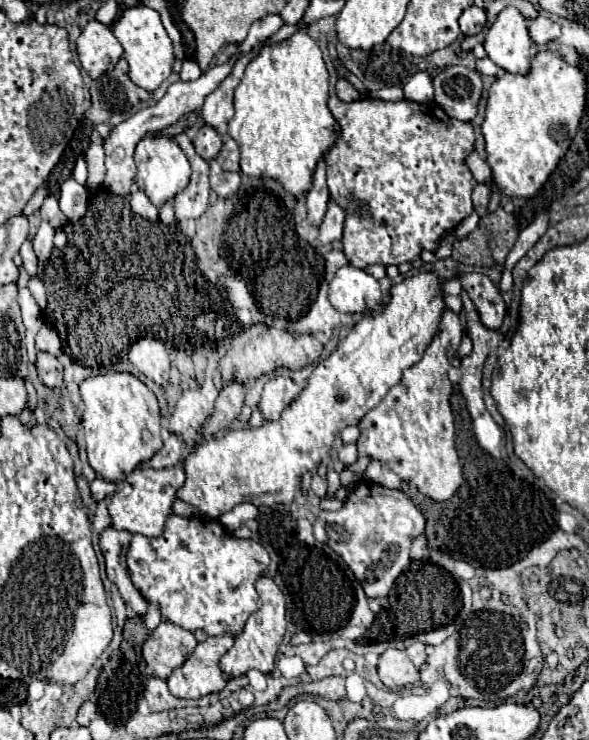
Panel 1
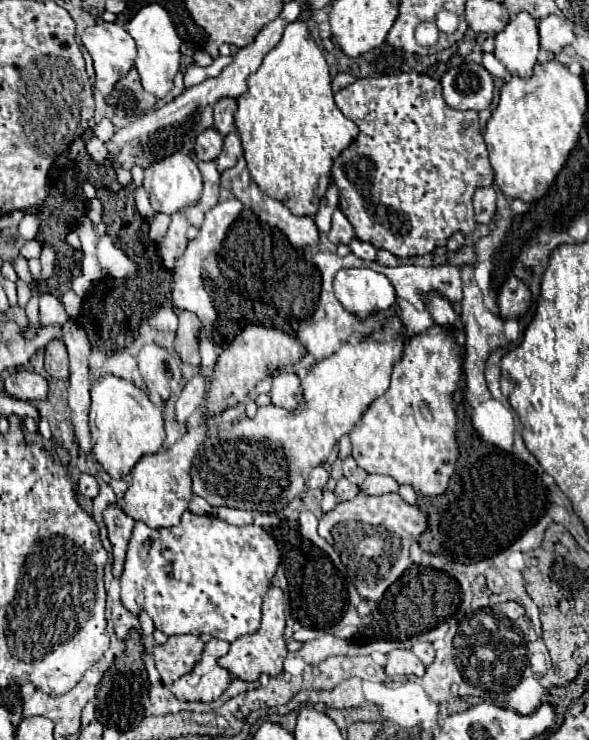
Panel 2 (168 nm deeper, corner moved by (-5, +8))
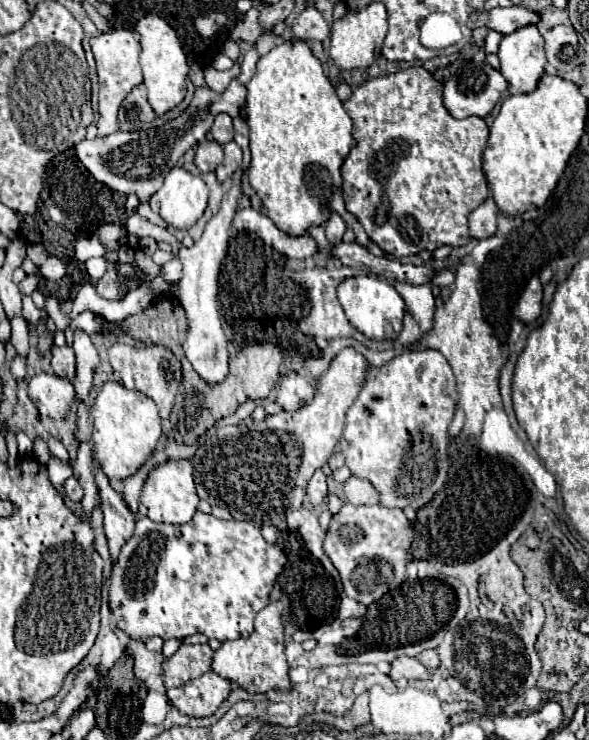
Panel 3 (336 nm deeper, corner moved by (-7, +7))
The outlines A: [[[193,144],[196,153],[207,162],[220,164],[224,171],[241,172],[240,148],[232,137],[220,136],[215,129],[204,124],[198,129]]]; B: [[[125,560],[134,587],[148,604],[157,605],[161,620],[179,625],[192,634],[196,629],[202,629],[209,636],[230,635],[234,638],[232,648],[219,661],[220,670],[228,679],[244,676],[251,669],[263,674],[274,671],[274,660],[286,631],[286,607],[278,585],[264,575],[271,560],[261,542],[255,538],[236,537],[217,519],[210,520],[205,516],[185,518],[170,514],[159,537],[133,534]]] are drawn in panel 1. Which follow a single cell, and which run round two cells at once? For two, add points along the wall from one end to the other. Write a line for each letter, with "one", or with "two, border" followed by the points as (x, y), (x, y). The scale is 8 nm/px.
A: two, border (223, 136), (222, 145), (214, 157), (214, 161)
B: two, border (264, 575), (254, 584), (260, 605), (247, 619), (241, 633), (234, 638)

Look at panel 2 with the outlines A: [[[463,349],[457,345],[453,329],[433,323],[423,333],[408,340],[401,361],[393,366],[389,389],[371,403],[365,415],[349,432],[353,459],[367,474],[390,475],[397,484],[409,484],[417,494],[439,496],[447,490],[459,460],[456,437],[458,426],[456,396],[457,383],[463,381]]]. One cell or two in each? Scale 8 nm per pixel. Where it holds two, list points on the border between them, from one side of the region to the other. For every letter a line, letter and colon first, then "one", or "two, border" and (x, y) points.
A: one

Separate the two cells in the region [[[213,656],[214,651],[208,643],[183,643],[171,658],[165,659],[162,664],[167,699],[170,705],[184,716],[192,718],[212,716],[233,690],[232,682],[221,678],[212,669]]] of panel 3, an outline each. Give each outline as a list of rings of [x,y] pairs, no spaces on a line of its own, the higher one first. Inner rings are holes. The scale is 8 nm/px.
[[[208,643],[181,644],[179,650],[162,664],[165,689],[181,687],[209,672],[213,656],[214,651]]]
[[[213,669],[181,687],[166,689],[170,705],[184,716],[212,716],[233,690],[230,680],[221,678]]]

